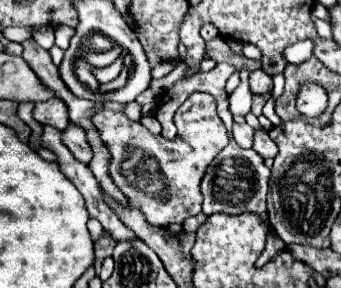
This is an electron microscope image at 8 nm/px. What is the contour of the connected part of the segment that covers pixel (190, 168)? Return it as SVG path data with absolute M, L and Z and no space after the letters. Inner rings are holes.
M192 93L176 111L174 118L178 135L168 141L160 135L152 135L144 125L130 121L118 111L102 109L92 117L102 141L112 153L110 177L128 197L130 205L140 209L154 227L184 223L188 217L200 213L200 179L210 161L230 141L228 131L216 113L216 99L208 93Z

